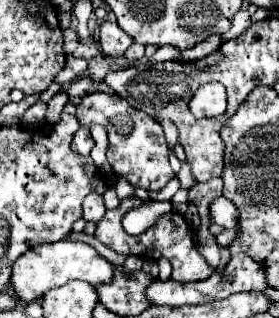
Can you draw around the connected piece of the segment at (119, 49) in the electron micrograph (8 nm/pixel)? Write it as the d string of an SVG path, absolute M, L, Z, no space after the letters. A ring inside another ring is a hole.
M116 23L100 27L100 47L102 47L104 55L122 57L132 43L134 43L132 37L126 35Z

